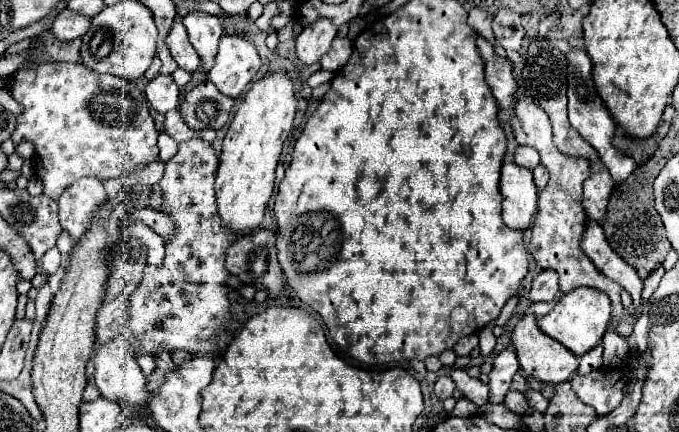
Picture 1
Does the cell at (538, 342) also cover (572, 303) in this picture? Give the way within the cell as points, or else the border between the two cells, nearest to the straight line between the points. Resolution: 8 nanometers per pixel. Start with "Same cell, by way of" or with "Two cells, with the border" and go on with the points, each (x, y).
Two cells, with the border (537, 318), (537, 324), (541, 332), (560, 342), (565, 348), (569, 349), (569, 352), (574, 353), (579, 358)

